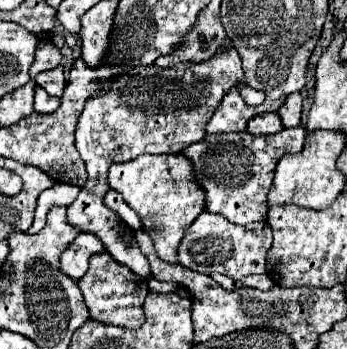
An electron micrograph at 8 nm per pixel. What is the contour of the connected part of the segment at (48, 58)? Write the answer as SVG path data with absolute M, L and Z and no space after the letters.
M42 42L38 48L36 48L36 62L32 64L32 70L30 70L30 78L36 78L36 74L44 72L44 70L52 70L60 64L60 50L56 50L56 46L50 46L50 42Z

